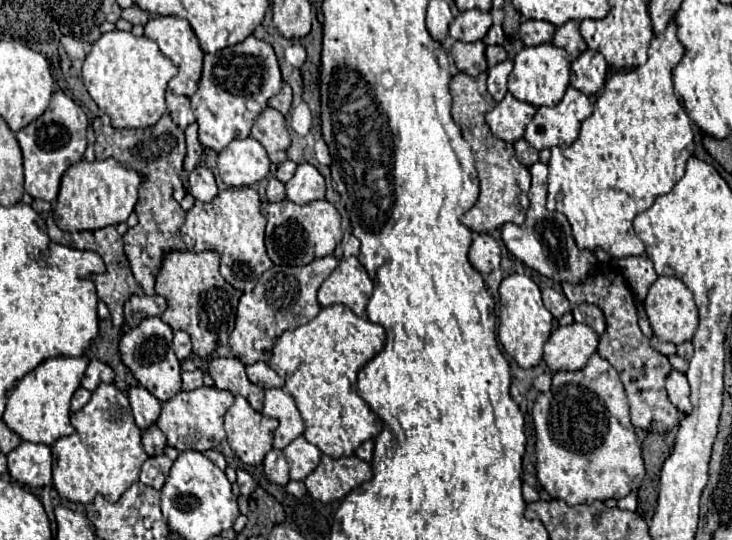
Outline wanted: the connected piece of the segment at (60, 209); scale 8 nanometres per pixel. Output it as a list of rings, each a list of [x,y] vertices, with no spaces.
[[[105,159],[105,161],[79,161],[71,165],[63,179],[61,189],[55,205],[55,223],[63,231],[93,231],[107,225],[117,225],[127,221],[133,213],[141,187],[141,177],[135,169],[123,167],[119,161]]]

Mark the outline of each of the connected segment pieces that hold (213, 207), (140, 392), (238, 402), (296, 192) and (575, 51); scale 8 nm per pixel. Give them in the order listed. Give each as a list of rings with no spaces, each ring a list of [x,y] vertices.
[[[233,187],[221,191],[213,201],[195,201],[193,209],[187,211],[181,227],[181,237],[189,251],[213,249],[221,255],[221,275],[239,291],[251,291],[259,277],[273,267],[273,261],[265,251],[265,223],[261,215],[259,193],[253,187]]]
[[[141,385],[129,387],[127,389],[127,399],[131,403],[135,423],[137,423],[139,429],[145,429],[145,427],[149,427],[149,425],[153,425],[157,421],[159,411],[161,411],[161,403],[147,389],[143,389]]]
[[[239,395],[225,413],[227,441],[235,455],[247,465],[259,465],[273,449],[275,429],[275,419],[267,419],[263,413],[251,409],[249,401]]]
[[[309,163],[297,165],[295,175],[285,185],[287,199],[291,199],[297,205],[305,205],[315,199],[325,199],[325,181],[319,175],[319,171]]]
[[[567,21],[561,27],[557,27],[553,43],[557,47],[565,49],[571,59],[577,59],[587,49],[587,43],[583,41],[583,37],[579,33],[579,23],[577,21]]]

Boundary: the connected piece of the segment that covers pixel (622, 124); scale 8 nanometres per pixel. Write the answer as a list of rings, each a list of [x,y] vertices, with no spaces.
[[[671,19],[663,33],[655,33],[649,45],[649,59],[645,65],[615,71],[599,99],[591,117],[581,123],[579,137],[569,147],[551,147],[549,159],[549,193],[547,207],[559,211],[569,219],[571,235],[579,249],[601,247],[611,257],[643,255],[645,245],[633,231],[631,221],[637,213],[649,209],[659,195],[667,195],[673,185],[683,177],[685,163],[693,155],[695,143],[691,119],[687,117],[681,101],[673,93],[671,71],[683,57],[683,45],[673,39],[677,23]]]

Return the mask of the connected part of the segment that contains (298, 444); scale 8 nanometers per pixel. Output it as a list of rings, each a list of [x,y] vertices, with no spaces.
[[[297,437],[295,441],[291,441],[285,449],[285,459],[291,467],[291,479],[299,479],[303,481],[319,463],[321,459],[321,451],[311,445],[305,437]]]

